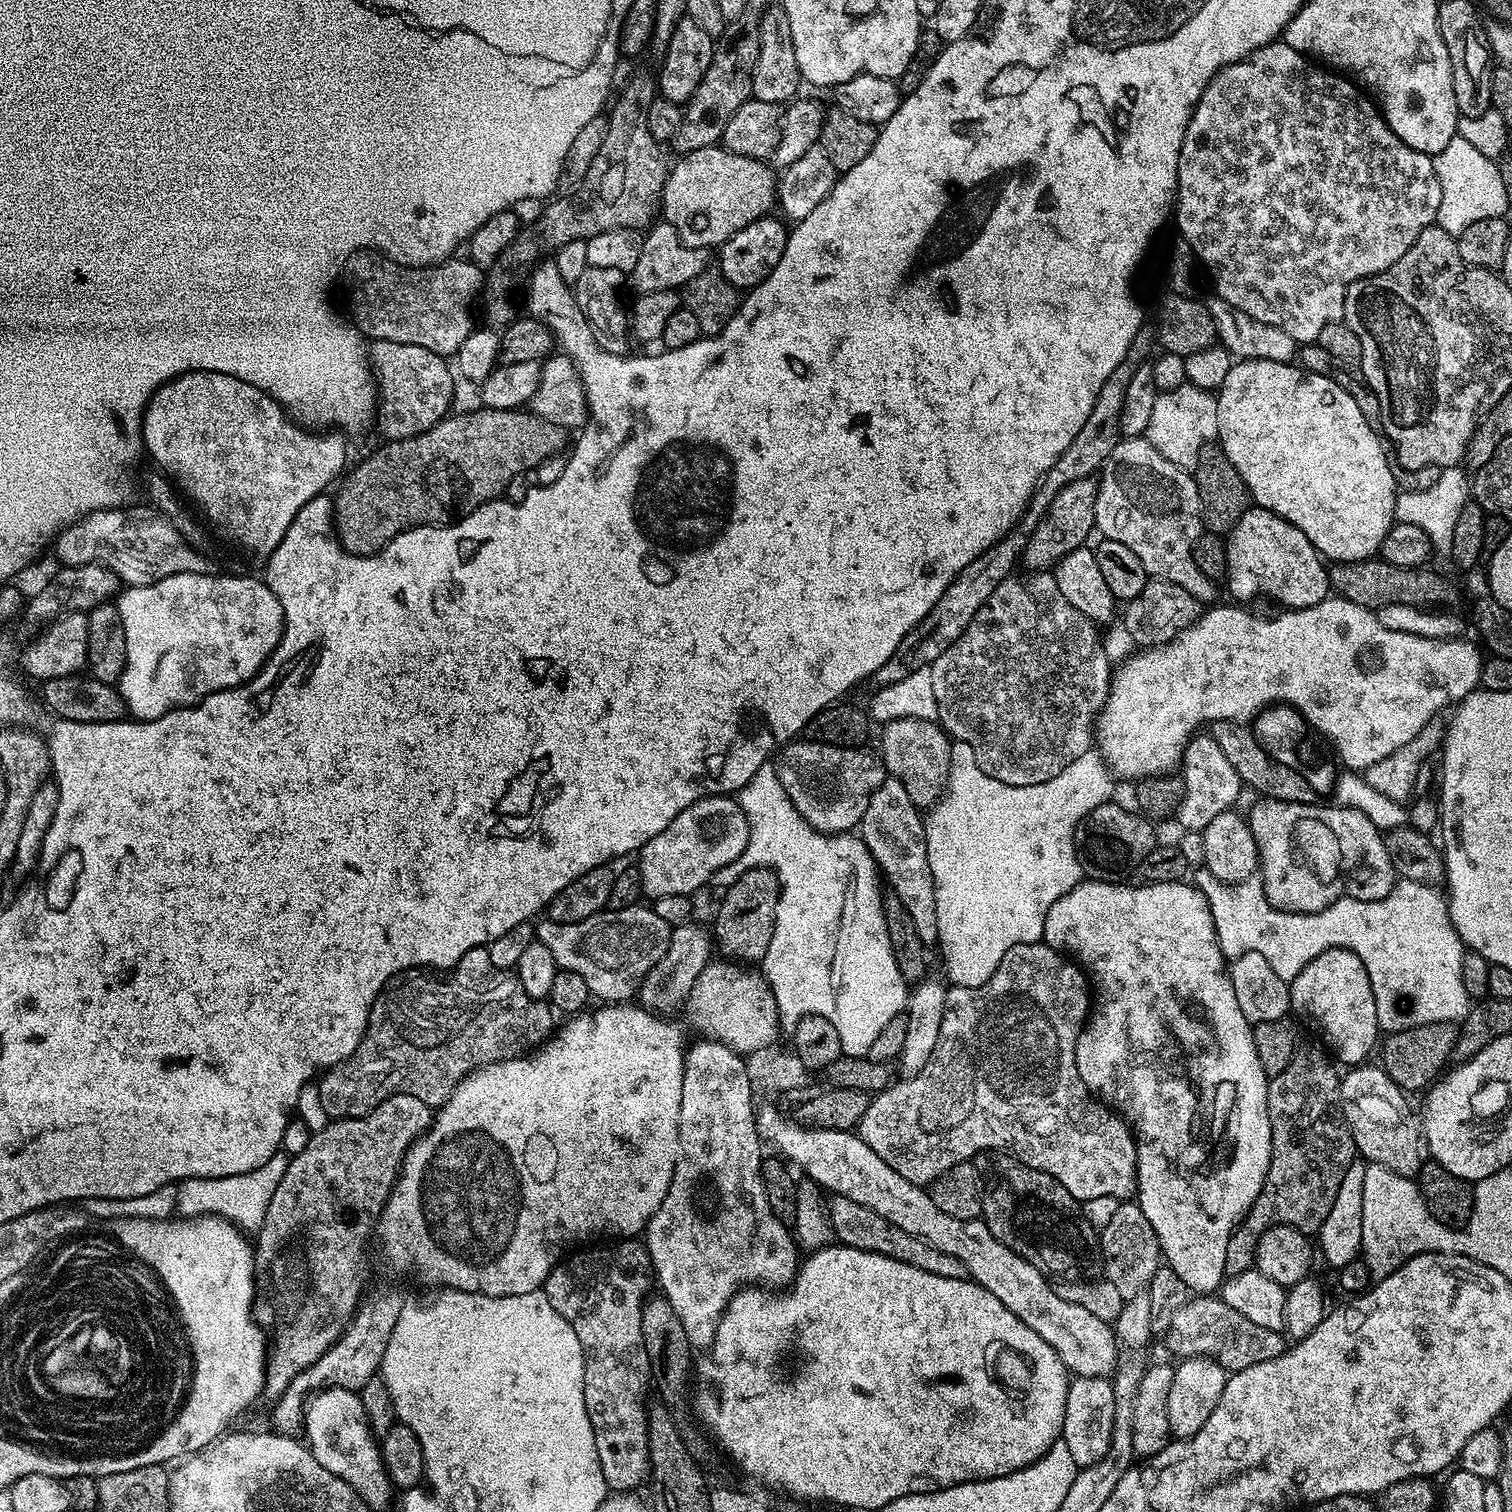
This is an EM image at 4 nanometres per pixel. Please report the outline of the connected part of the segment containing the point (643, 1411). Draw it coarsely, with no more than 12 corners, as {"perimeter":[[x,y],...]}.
{"perimeter":[[647,1247],[565,1255],[542,1290],[582,1342],[602,1478],[650,1476]]}

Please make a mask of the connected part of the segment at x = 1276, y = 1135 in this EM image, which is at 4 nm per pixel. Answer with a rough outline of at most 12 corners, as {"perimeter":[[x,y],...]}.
{"perimeter":[[1329,1053],[1268,1081],[1270,1170],[1225,1277],[1276,1224],[1326,1219],[1357,1159]]}

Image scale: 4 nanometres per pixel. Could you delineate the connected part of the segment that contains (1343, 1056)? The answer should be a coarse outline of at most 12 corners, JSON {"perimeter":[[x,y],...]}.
{"perimeter":[[1331,948],[1289,983],[1293,1013],[1341,1065],[1381,1039],[1362,960]]}

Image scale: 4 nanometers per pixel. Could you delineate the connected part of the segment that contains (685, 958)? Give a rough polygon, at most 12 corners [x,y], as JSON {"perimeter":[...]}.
{"perimeter":[[707,927],[672,929],[644,976],[638,1004],[672,1014],[713,959]]}

